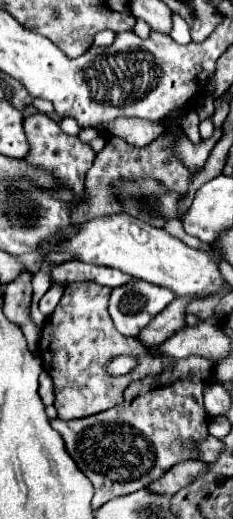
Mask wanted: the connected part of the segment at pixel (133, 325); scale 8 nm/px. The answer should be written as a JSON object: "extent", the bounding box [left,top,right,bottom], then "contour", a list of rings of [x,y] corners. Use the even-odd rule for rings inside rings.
{"extent":[110,281,172,337],"contour":[[[132,281],[122,289],[112,289],[110,317],[122,335],[138,337],[138,333],[152,321],[152,317],[164,311],[172,303],[168,289],[156,289],[148,281]]]}

